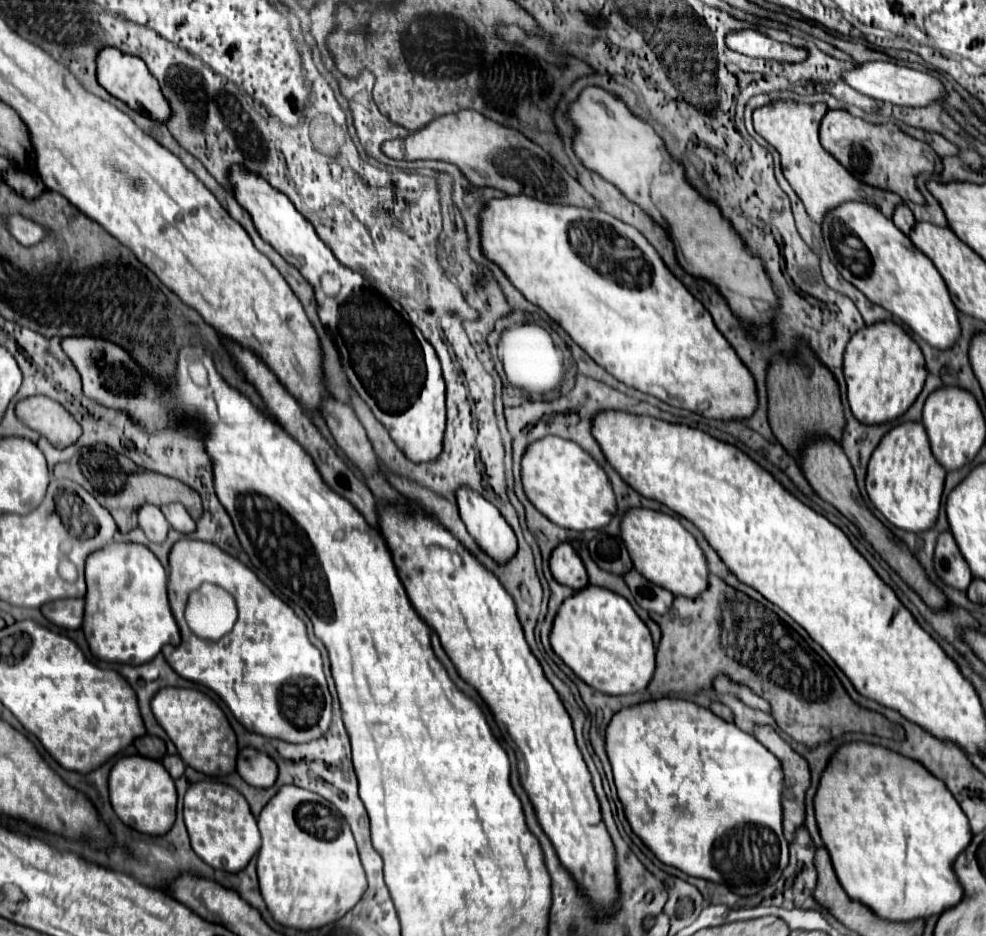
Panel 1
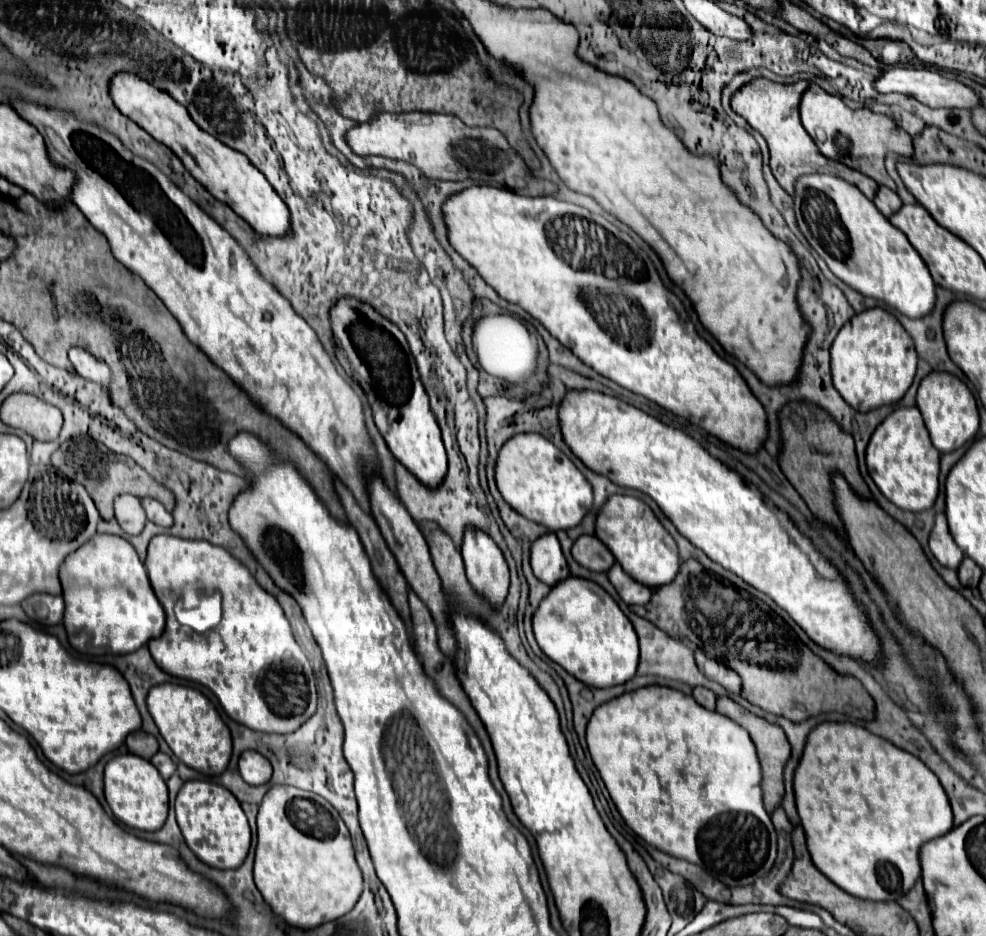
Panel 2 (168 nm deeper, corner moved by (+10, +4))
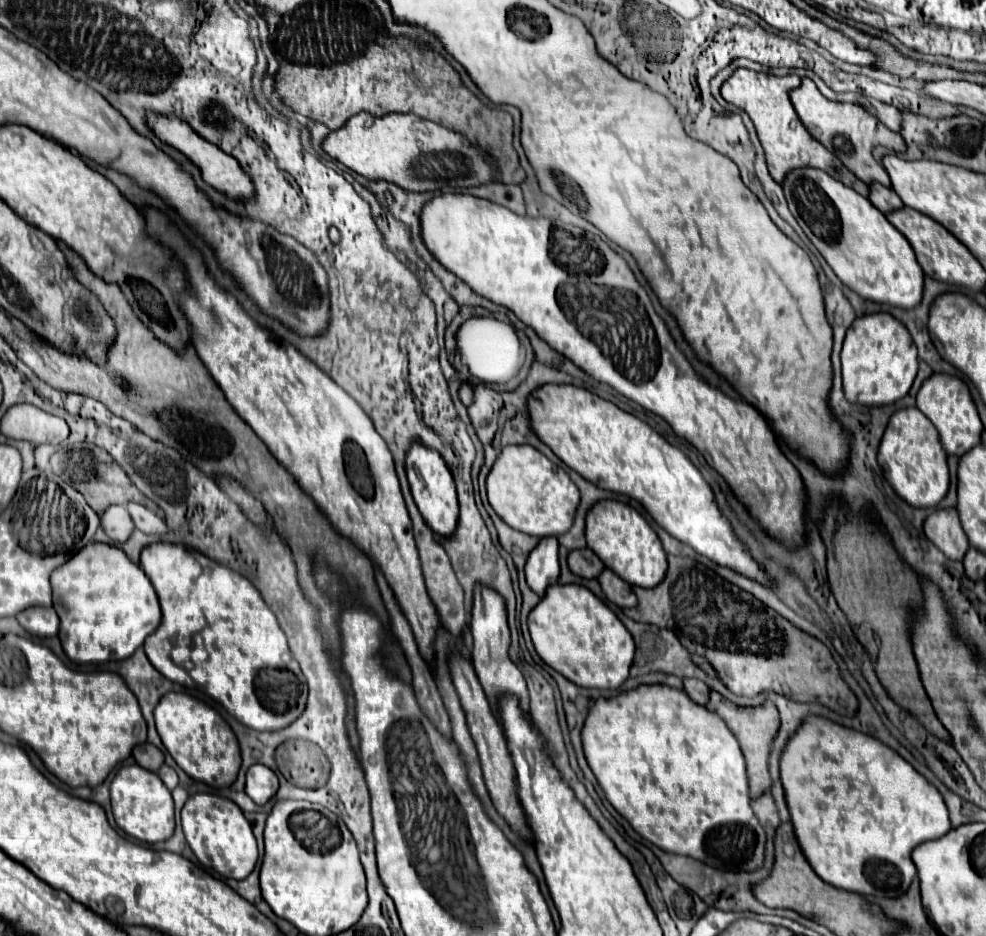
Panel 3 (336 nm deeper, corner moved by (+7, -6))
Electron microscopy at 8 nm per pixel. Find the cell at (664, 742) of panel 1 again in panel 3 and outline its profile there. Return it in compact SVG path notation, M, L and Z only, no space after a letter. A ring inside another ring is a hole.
M639 686L635 690L623 692L615 698L599 698L593 708L589 710L587 722L583 726L583 750L585 750L585 758L599 782L599 786L603 788L607 800L611 802L611 806L633 826L633 830L643 836L645 840L649 840L651 844L655 844L657 848L669 852L669 854L683 854L689 858L695 858L711 868L723 870L723 872L757 872L759 868L763 868L765 864L765 844L767 844L767 834L761 826L761 822L757 820L753 808L751 808L751 798L749 798L749 778L747 778L747 766L745 766L745 756L739 748L737 738L733 736L733 732L729 730L729 726L725 724L723 718L719 718L717 714L709 712L707 708L695 704L685 692L669 688L669 686Z

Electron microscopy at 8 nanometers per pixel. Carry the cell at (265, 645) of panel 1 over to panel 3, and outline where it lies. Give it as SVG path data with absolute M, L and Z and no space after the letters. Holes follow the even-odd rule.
M155 542L143 548L141 568L151 580L163 612L161 626L145 640L143 648L149 662L165 678L187 688L203 690L213 696L237 722L259 732L283 730L303 714L309 692L305 676L297 660L291 656L287 638L279 628L275 614L247 578L227 566L211 562L211 558L191 548L169 542Z

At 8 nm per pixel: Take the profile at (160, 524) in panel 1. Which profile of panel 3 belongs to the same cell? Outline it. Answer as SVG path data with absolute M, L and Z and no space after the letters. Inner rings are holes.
M109 506L101 516L103 528L113 542L127 542L135 530L135 522L127 514L125 506Z

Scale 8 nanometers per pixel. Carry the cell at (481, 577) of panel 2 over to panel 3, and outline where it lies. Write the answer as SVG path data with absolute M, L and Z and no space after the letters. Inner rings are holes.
M475 586L473 592L473 606L471 606L471 634L475 640L473 646L473 666L477 672L477 678L491 700L491 708L495 712L497 702L501 694L515 694L521 700L523 710L529 710L529 698L527 698L527 686L525 678L519 672L519 668L509 660L507 650L509 650L509 626L507 626L507 606L505 598L491 586Z

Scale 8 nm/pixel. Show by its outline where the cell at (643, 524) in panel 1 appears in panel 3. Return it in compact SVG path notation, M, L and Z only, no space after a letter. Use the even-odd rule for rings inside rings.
M599 500L587 514L587 546L599 554L601 562L619 574L631 586L655 588L667 574L667 554L659 536L645 522L645 518L631 506L617 500Z

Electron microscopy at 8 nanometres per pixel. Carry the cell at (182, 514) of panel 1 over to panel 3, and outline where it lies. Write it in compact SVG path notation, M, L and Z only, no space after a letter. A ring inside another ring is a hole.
M129 504L127 506L137 530L145 532L145 534L165 534L167 532L167 524L163 518L159 518L157 514L153 514L151 510L147 510L141 504Z

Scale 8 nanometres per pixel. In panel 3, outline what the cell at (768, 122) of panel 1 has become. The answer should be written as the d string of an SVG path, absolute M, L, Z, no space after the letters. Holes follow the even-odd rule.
M739 68L737 72L733 72L733 76L721 86L721 96L729 102L735 104L737 108L745 110L751 118L751 122L755 124L759 142L767 154L767 166L769 172L773 176L773 180L777 184L783 182L785 174L789 174L789 170L795 168L819 168L827 174L831 174L833 178L841 180L843 184L851 186L853 190L857 190L861 196L869 196L869 186L865 182L861 182L859 178L855 178L851 172L845 170L845 166L825 148L821 146L803 126L801 120L791 104L789 92L801 86L801 78L795 74L789 76L773 76L773 74L763 74L763 72L751 72L751 70L743 70Z

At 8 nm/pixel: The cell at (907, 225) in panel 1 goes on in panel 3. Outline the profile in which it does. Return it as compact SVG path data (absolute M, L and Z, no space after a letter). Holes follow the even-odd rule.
M871 184L871 194L869 194L869 200L873 202L875 208L879 208L883 214L889 214L893 210L901 210L903 208L903 202L901 198L891 190L891 188L885 188L881 184Z

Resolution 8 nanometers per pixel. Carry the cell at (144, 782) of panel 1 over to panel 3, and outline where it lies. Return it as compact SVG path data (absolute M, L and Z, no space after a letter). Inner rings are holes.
M123 766L113 782L111 782L111 806L113 806L113 818L115 824L127 832L129 836L155 844L167 840L173 830L175 830L175 820L173 820L173 798L167 786L157 778L155 772L143 770L141 766Z

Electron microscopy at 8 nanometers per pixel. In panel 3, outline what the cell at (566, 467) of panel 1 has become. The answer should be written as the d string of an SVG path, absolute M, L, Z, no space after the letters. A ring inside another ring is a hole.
M529 444L505 446L501 450L487 476L487 496L503 522L507 522L513 530L523 530L525 534L535 534L539 538L565 534L573 526L577 506L581 502L579 488L569 474Z

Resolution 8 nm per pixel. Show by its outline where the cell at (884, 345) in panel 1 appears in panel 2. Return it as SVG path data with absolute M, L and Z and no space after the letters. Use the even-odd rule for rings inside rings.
M870 308L854 314L838 332L832 348L832 378L840 396L856 410L866 412L884 404L898 402L912 384L916 374L914 340L902 324L882 308Z

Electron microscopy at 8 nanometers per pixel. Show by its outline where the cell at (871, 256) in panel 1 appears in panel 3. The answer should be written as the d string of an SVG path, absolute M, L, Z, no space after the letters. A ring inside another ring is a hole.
M801 168L787 174L783 190L795 220L847 288L879 304L903 310L919 306L925 274L915 262L911 244L867 198L815 168Z

